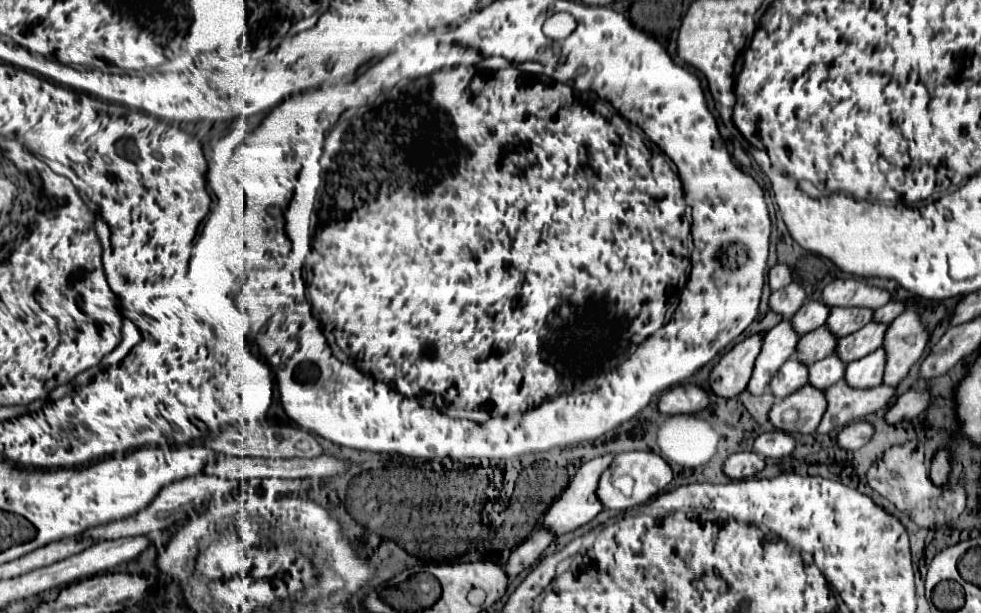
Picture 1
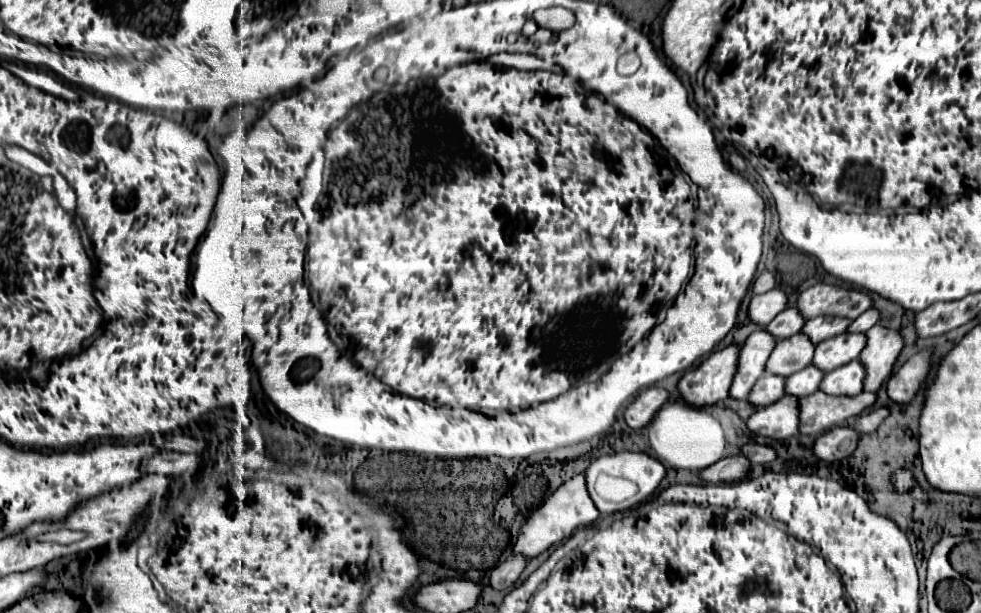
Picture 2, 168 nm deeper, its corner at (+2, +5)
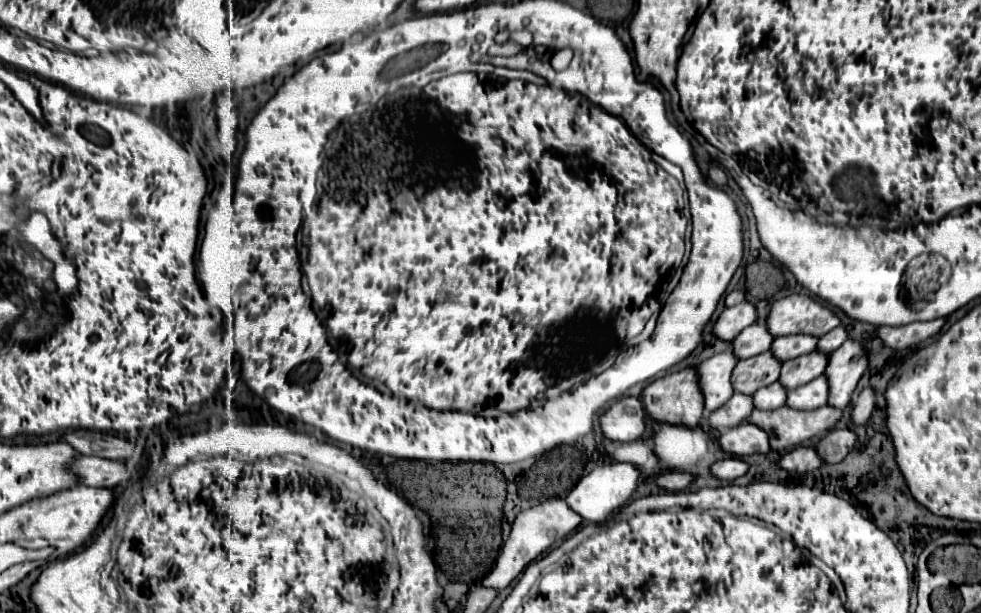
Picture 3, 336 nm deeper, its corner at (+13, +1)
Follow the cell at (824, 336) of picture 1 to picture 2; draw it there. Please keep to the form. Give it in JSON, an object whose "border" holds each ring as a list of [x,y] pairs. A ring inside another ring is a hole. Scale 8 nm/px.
{"border":[[[797,333],[793,337],[777,341],[773,353],[769,355],[769,361],[765,365],[767,373],[789,377],[807,365],[811,365],[815,345],[805,337],[803,333]]]}

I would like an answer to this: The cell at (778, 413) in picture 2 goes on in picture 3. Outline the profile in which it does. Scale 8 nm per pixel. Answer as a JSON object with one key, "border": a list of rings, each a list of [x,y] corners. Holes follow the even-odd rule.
{"border":[[[742,421],[732,427],[728,433],[720,435],[720,447],[732,455],[750,455],[750,453],[768,453],[770,441],[768,433],[750,421]]]}

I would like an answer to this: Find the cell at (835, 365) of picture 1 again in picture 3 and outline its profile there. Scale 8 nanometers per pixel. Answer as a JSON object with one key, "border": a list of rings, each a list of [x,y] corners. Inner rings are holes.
{"border":[[[776,381],[774,385],[762,387],[758,389],[758,393],[754,393],[754,407],[756,409],[778,409],[782,405],[786,405],[786,387],[780,385],[780,381]]]}

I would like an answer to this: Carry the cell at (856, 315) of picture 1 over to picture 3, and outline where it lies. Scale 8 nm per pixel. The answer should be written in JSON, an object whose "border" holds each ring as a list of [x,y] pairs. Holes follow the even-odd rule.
{"border":[[[806,333],[784,335],[784,337],[774,339],[772,353],[780,361],[786,361],[786,359],[794,359],[804,353],[812,353],[816,349],[816,345],[818,345],[818,337],[814,337],[814,335],[806,335]]]}

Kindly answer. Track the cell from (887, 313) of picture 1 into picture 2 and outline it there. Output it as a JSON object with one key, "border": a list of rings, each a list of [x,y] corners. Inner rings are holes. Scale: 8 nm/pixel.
{"border":[[[867,309],[861,317],[857,317],[855,321],[851,321],[847,333],[865,333],[865,331],[869,331],[877,321],[879,321],[879,311],[877,311],[877,309]]]}

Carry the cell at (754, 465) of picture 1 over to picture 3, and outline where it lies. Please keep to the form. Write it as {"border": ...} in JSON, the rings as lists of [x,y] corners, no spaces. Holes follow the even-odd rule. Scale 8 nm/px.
{"border":[[[668,471],[658,477],[658,485],[666,491],[682,491],[694,481],[692,473],[680,473],[680,471]]]}

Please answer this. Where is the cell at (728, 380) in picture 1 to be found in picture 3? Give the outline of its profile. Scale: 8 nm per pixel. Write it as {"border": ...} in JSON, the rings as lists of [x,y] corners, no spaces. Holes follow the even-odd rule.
{"border":[[[686,367],[678,373],[656,379],[644,389],[644,405],[656,421],[682,421],[682,425],[698,425],[704,415],[704,395],[700,389],[700,377],[694,367]]]}

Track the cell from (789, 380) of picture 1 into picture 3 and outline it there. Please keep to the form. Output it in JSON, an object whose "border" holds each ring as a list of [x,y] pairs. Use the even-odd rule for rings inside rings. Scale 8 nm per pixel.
{"border":[[[734,393],[726,405],[722,405],[720,409],[716,409],[708,415],[708,423],[714,429],[732,427],[732,425],[738,425],[744,419],[748,419],[752,411],[754,411],[752,397],[744,395],[744,393]]]}

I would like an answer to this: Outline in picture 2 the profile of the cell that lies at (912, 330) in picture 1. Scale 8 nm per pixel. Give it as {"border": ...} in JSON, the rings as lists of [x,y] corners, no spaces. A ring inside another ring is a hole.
{"border":[[[875,325],[867,333],[867,345],[859,355],[861,365],[865,365],[865,385],[863,391],[877,391],[881,383],[891,375],[893,363],[903,349],[903,337],[899,331]]]}

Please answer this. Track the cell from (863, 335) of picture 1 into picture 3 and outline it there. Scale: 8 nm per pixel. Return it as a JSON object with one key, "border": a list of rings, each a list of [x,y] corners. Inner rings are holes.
{"border":[[[812,351],[806,355],[800,355],[796,359],[782,363],[780,381],[786,385],[786,389],[796,389],[800,385],[806,385],[808,381],[824,375],[828,367],[828,353]]]}

